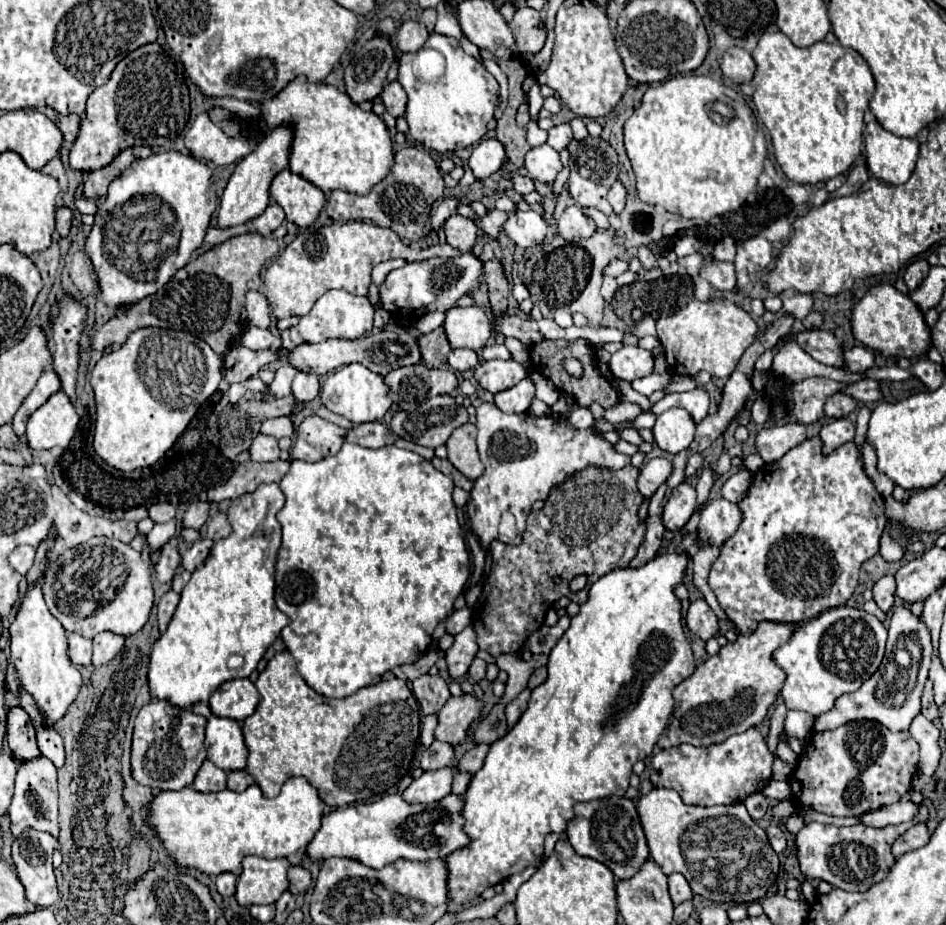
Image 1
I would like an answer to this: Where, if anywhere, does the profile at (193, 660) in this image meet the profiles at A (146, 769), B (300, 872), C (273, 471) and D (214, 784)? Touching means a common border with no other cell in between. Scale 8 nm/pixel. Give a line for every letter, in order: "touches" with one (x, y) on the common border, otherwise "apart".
A: touches (170, 703)
B: apart
C: touches (254, 489)
D: apart

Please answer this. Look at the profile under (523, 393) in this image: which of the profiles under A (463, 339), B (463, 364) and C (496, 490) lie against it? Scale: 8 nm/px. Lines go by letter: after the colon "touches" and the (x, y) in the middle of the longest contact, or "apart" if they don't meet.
A: apart
B: apart
C: touches (507, 412)

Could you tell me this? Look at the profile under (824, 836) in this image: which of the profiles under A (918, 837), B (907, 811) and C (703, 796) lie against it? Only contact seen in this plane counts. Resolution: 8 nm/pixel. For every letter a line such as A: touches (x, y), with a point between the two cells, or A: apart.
A: touches (900, 836)
B: touches (892, 824)
C: apart

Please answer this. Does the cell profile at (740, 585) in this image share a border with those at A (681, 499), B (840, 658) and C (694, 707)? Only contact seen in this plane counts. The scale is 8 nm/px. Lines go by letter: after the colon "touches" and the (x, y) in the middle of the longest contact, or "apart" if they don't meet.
A: apart
B: touches (821, 612)
C: touches (767, 620)

